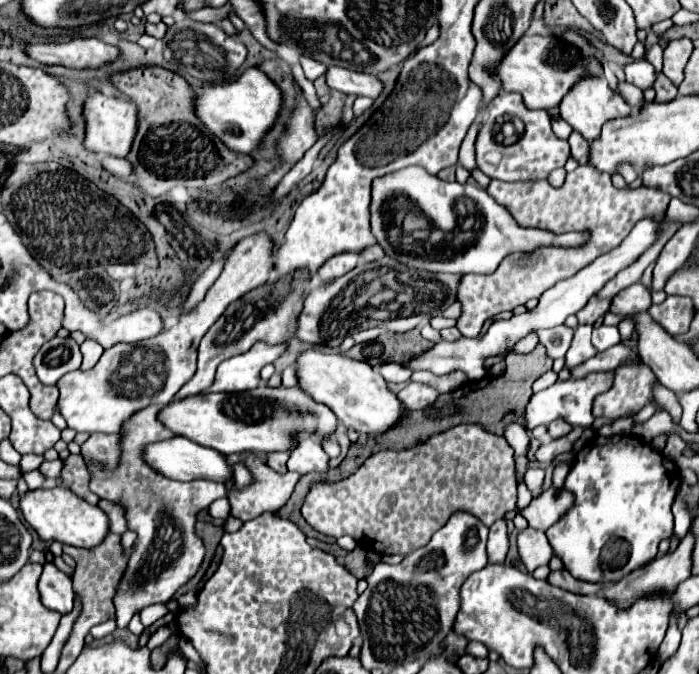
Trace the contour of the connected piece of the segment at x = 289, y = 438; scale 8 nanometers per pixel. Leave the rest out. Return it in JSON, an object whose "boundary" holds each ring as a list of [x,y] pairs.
{"boundary":[[[257,386],[253,390],[235,392],[235,394],[195,394],[181,400],[171,400],[165,408],[159,412],[159,422],[171,430],[177,436],[185,436],[193,440],[195,444],[201,444],[205,448],[213,448],[221,454],[239,454],[239,452],[281,452],[281,450],[293,450],[293,444],[297,444],[299,436],[311,434],[317,430],[319,434],[333,434],[337,428],[337,416],[333,416],[331,408],[325,408],[325,404],[317,404],[311,396],[295,388],[269,388],[269,386]]]}

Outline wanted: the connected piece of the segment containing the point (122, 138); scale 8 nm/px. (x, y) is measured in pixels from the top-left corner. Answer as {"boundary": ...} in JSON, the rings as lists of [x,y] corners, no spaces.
{"boundary":[[[89,92],[83,102],[83,118],[85,118],[85,148],[93,152],[103,152],[107,156],[125,158],[129,154],[129,144],[135,136],[137,128],[137,108],[127,98],[105,96],[101,92]]]}

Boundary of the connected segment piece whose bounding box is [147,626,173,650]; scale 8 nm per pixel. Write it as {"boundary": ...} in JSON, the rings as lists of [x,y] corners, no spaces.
{"boundary":[[[161,626],[157,632],[153,632],[153,636],[149,638],[149,642],[147,642],[147,648],[149,650],[155,650],[157,646],[161,646],[169,636],[171,636],[173,632],[171,632],[171,628],[169,626]]]}

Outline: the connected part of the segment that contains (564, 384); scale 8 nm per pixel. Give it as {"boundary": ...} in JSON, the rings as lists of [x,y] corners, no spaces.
{"boundary":[[[593,372],[587,374],[585,378],[569,378],[569,380],[557,380],[553,386],[533,394],[531,402],[527,404],[525,410],[526,431],[532,437],[533,428],[539,425],[549,425],[552,421],[561,418],[569,422],[571,426],[591,426],[595,416],[593,416],[593,400],[607,392],[613,386],[613,372]]]}

